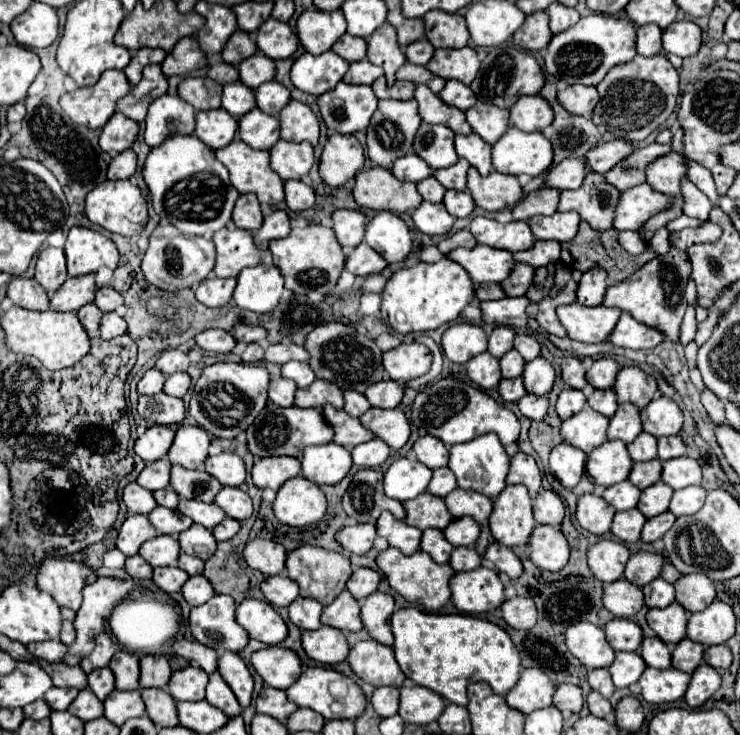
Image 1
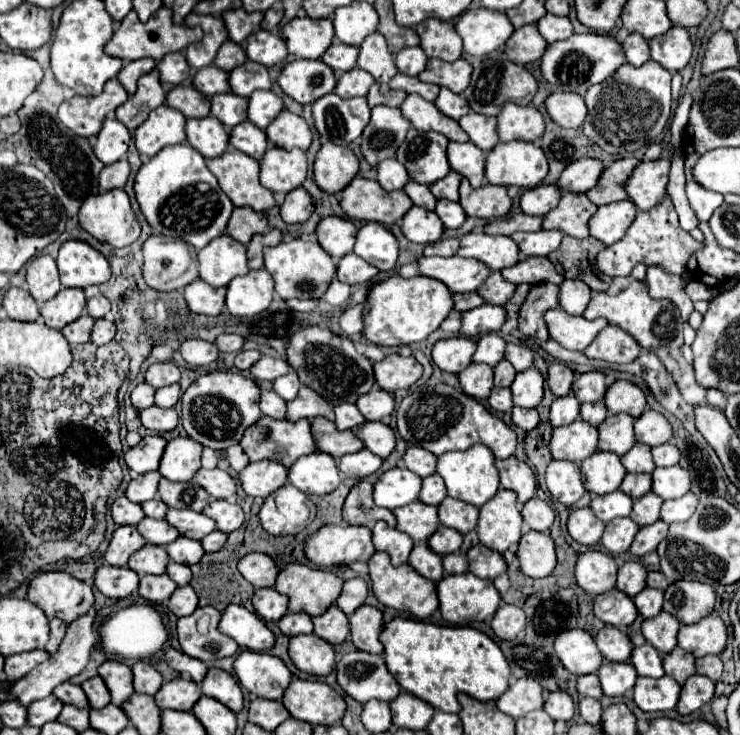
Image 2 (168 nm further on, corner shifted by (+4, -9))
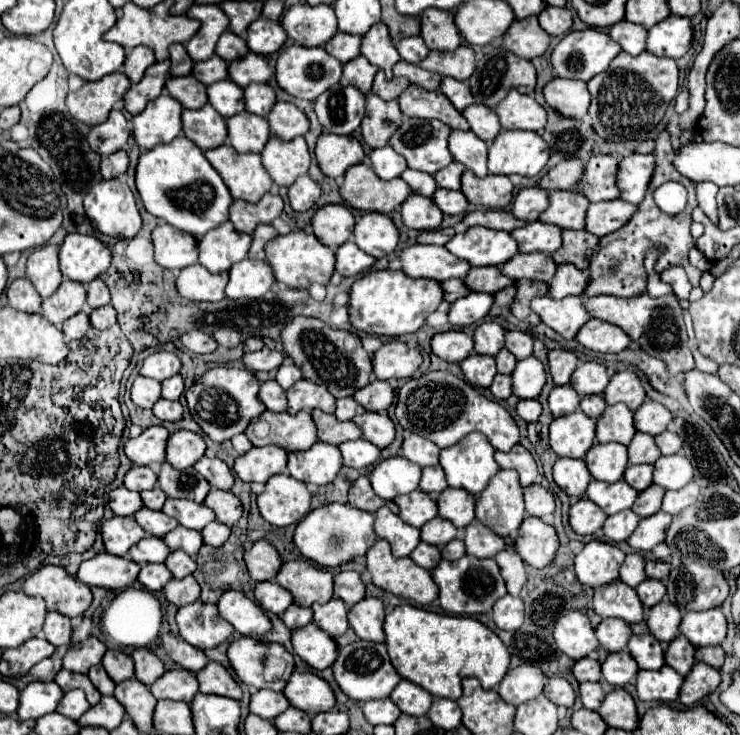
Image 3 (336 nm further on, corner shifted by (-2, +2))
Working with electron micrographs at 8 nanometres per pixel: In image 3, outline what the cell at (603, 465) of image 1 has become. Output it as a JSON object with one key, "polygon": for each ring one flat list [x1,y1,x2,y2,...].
{"polygon":[[596,444,586,454,586,466,596,480,618,482,628,466,628,452,622,444]]}

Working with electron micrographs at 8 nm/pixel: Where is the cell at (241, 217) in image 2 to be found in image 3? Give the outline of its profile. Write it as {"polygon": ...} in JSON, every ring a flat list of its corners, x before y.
{"polygon":[[268,192,258,204,234,200,230,206,230,220,234,228,238,228,238,232,252,234,258,224,270,224,274,218,278,218,282,208,282,198,274,192]]}

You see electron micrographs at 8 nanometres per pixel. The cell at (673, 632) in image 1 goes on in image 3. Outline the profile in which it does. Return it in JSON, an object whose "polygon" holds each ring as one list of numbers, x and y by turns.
{"polygon":[[662,600,662,604,656,604,650,614,648,614,648,628,650,634,660,640,660,642,670,642,674,640,674,636,678,636,678,626,680,626,682,614,680,610,670,604,668,600]]}

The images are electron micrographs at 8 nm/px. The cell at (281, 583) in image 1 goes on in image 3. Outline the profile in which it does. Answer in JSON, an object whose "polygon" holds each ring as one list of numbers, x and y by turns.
{"polygon":[[258,582,254,594,256,594,258,604,266,612,272,612,272,614,278,614,278,616,282,616,286,612,286,608,292,604,290,592,286,592,276,582]]}

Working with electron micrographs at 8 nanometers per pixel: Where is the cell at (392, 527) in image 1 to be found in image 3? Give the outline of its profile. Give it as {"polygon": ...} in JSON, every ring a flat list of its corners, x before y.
{"polygon":[[386,506,378,508,378,512,374,516,376,516,374,532,376,532,378,538,384,538,384,540,390,542,392,554,396,558,410,556,410,552,420,542,420,530,406,524,400,516,390,512,390,508,386,508]]}

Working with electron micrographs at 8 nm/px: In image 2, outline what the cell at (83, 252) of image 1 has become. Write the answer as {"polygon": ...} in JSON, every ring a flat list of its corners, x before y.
{"polygon":[[66,241,60,247,58,271,62,287,90,287,102,285,110,277,106,257,84,241]]}

